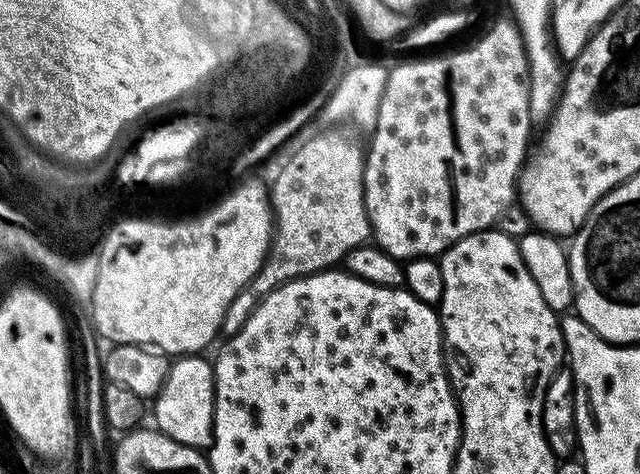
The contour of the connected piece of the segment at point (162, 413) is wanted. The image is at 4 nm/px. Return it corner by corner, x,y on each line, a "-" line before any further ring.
195,354
178,358
170,366
165,384
151,403
151,415
157,418
156,429
189,449
208,449
213,444
213,365
208,358
201,358
205,357

